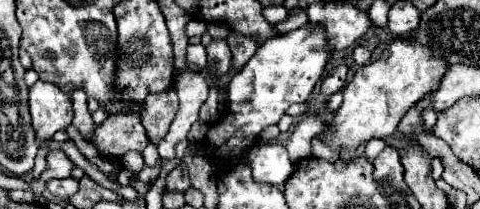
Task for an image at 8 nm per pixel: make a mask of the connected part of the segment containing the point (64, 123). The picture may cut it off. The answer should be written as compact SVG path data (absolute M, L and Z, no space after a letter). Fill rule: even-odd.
M37 81L33 87L29 87L29 113L35 137L39 141L47 141L55 131L69 127L73 117L69 97L65 97L57 85L43 81Z

